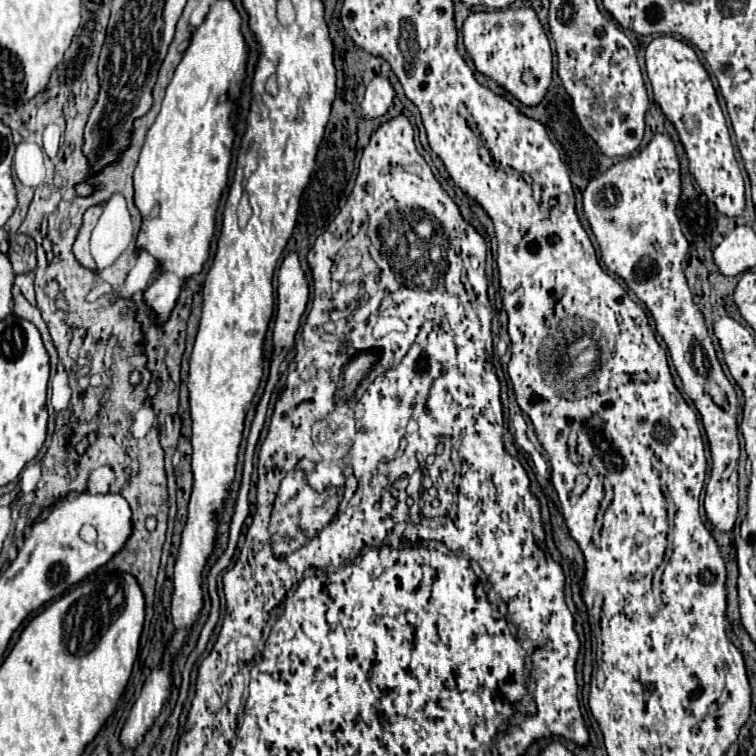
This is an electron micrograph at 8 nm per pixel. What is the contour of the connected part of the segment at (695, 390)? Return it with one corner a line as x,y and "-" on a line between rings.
657,133
639,153
621,159
587,185
583,191
583,211
597,237
603,263
627,283
639,301
647,305
657,333
667,343
685,393
701,413
713,459
711,479
705,489
705,513
713,527
719,531
731,531
739,511
737,395
715,357
705,319
687,287
683,259
687,257
689,241
685,239
677,217
679,197
681,169
675,145
669,133

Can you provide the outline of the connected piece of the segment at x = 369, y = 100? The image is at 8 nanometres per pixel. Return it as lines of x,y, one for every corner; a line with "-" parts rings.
375,75
375,77
371,79
371,83
367,85
365,99
363,99
363,103
361,103
363,117
365,117
365,119
381,117
381,115
389,109
389,105
393,103
393,97
395,97
393,83
391,83
387,77

